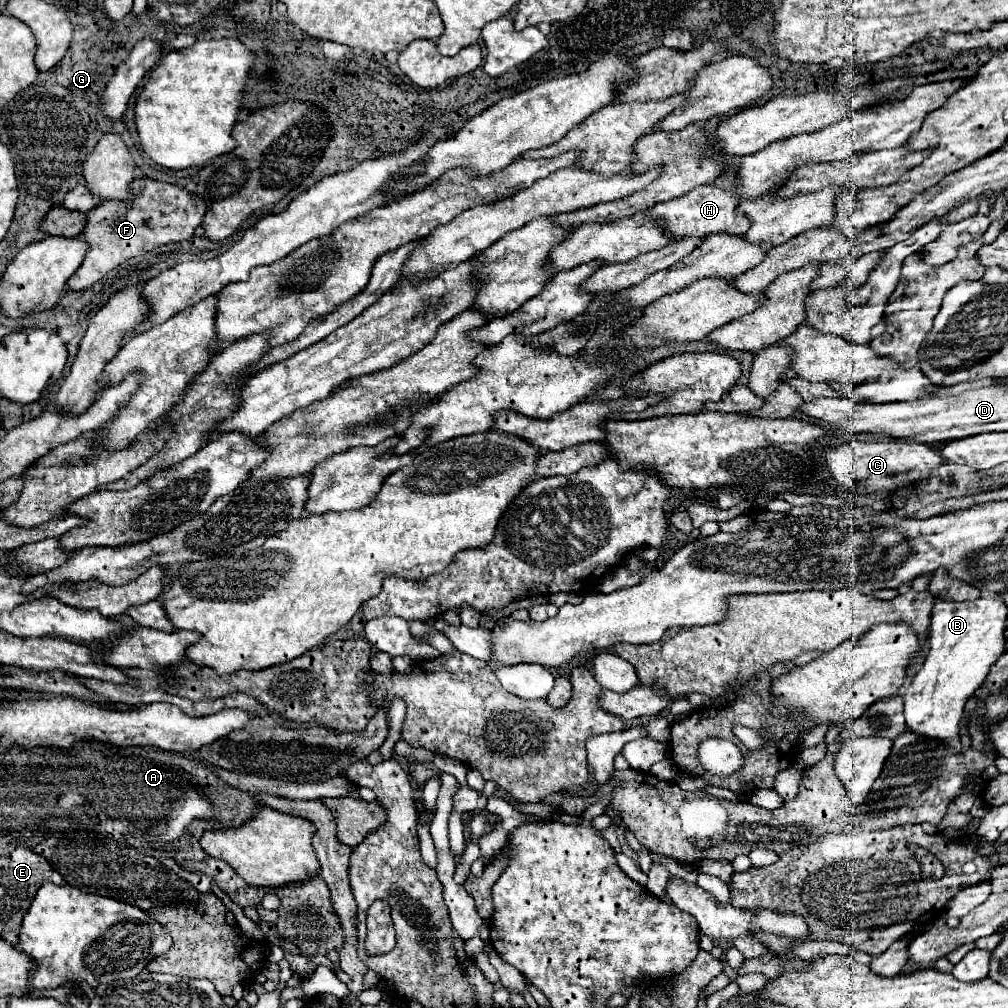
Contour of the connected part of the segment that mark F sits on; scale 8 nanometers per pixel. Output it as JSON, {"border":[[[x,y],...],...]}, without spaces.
{"border":[[[135,178],[131,184],[135,192],[135,202],[119,202],[119,200],[105,200],[99,208],[93,208],[87,214],[87,228],[83,230],[83,240],[91,246],[79,270],[71,276],[69,286],[71,290],[83,290],[101,280],[107,272],[117,268],[129,258],[143,256],[145,252],[187,240],[195,234],[195,230],[203,224],[203,216],[207,212],[207,200],[201,196],[189,194],[185,188],[157,182],[151,178]]]}

